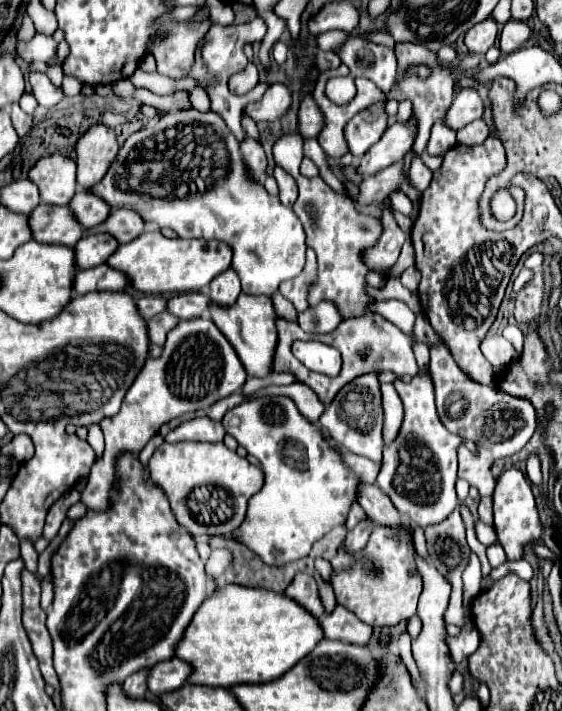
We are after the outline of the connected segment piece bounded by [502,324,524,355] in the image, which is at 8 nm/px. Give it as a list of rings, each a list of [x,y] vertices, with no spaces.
[[[509,324],[502,333],[503,337],[509,340],[517,353],[520,355],[524,345],[524,335],[516,324]]]

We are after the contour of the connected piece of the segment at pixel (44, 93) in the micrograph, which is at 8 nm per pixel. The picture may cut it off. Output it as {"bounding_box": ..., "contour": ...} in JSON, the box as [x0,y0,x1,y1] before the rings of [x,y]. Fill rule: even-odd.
{"bounding_box":[30,71,64,107],"contour":[[[30,71],[30,87],[32,87],[32,95],[36,97],[36,101],[44,107],[54,107],[64,97],[62,89],[54,87],[50,79],[46,77],[46,73]]]}

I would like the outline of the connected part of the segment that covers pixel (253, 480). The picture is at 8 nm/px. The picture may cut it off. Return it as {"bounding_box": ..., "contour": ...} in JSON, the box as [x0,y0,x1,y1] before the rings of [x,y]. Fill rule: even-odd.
{"bounding_box":[148,443,264,535],"contour":[[[162,443],[148,469],[152,481],[166,493],[176,521],[192,535],[226,535],[238,529],[246,517],[250,497],[264,485],[262,469],[238,457],[224,443]]]}

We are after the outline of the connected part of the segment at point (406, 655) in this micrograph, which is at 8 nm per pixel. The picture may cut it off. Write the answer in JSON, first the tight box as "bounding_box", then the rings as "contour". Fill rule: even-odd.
{"bounding_box":[390,630,421,689],"contour":[[[407,630],[399,637],[397,645],[392,645],[390,650],[393,654],[399,656],[399,658],[403,661],[411,675],[413,684],[417,689],[420,689],[421,676],[419,674],[419,669],[413,659],[412,638],[410,635],[408,635]]]}

